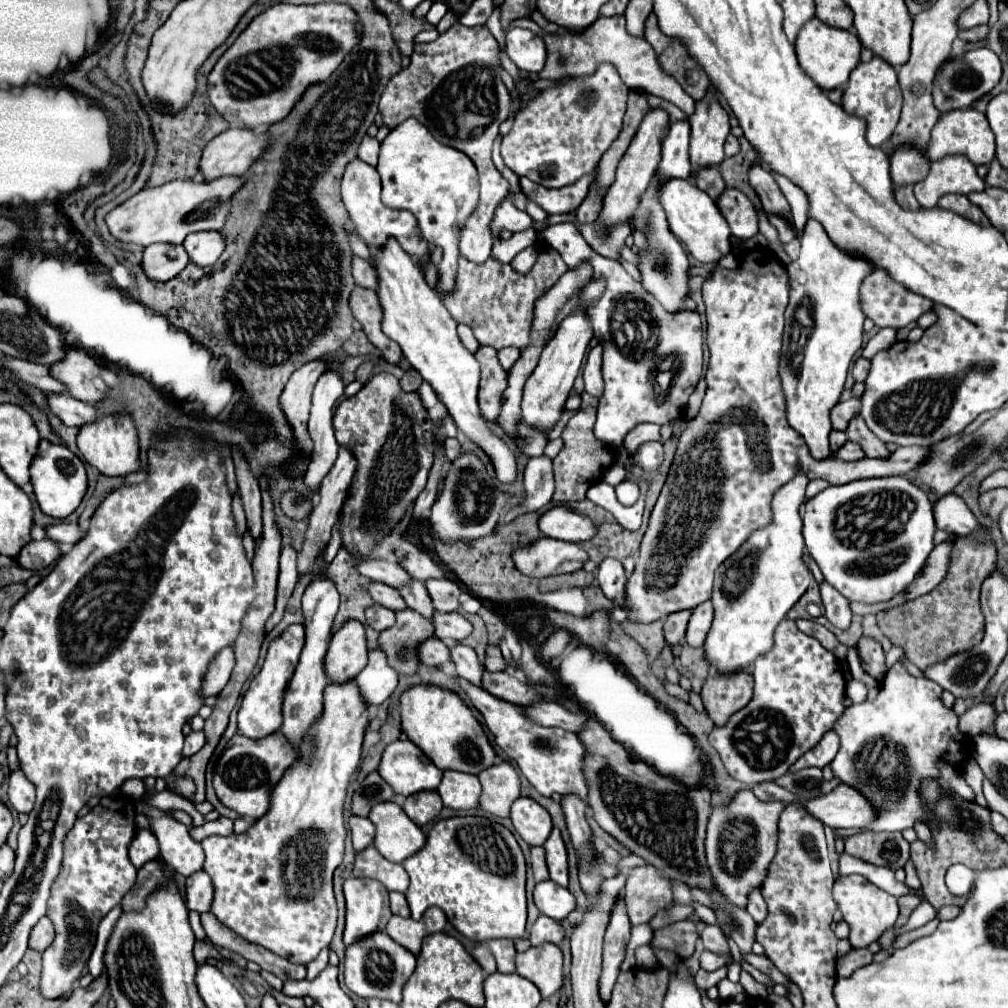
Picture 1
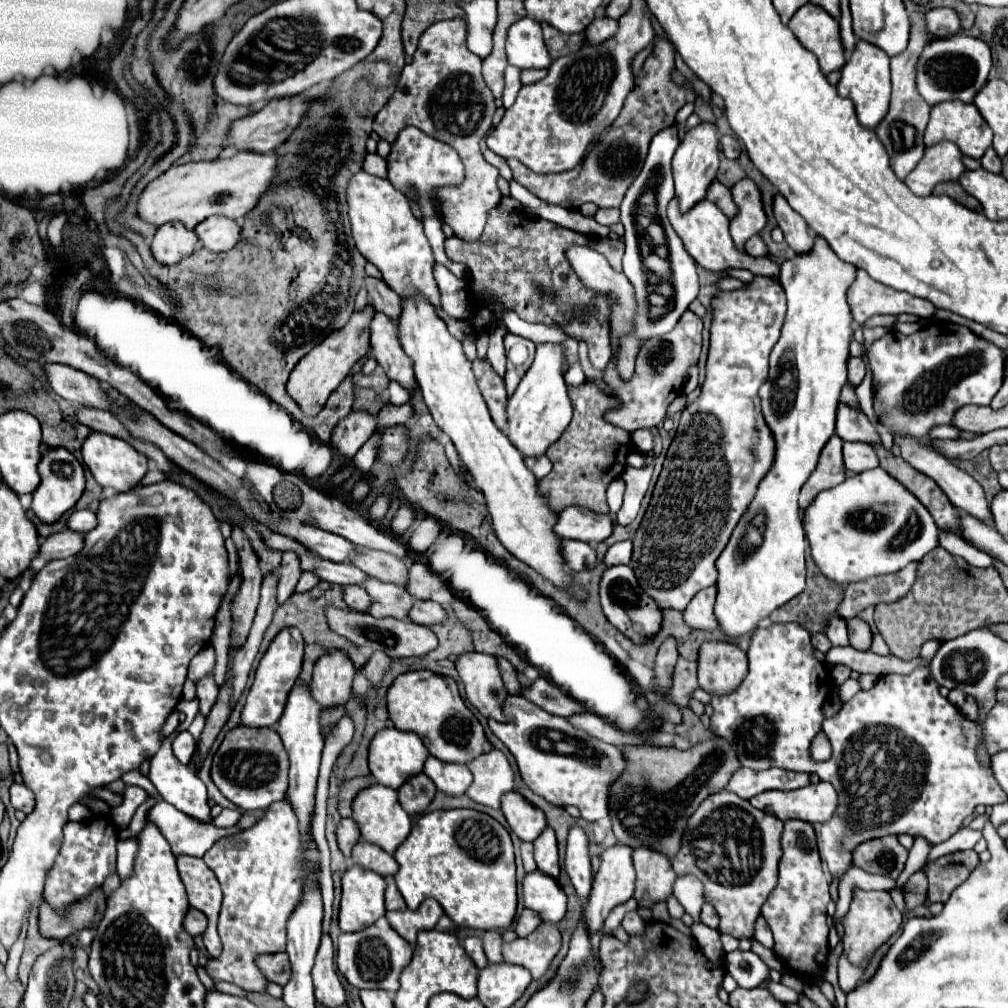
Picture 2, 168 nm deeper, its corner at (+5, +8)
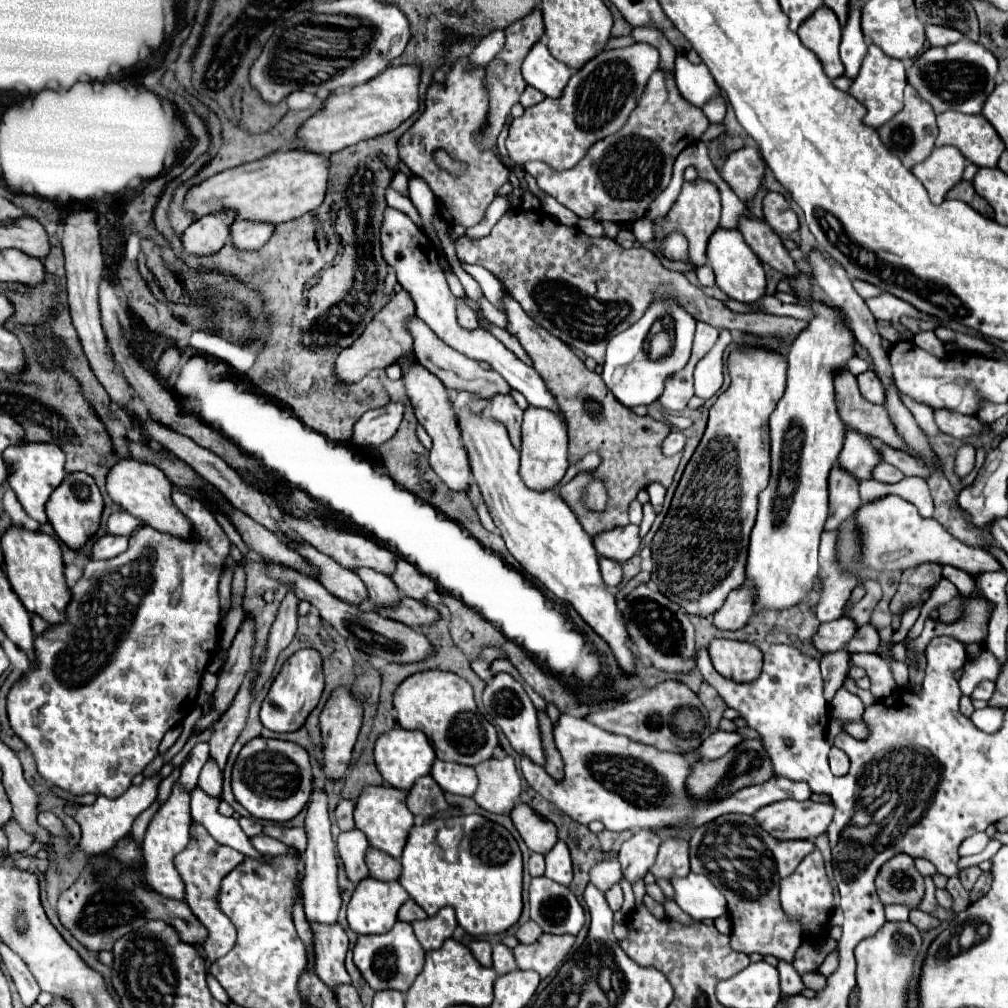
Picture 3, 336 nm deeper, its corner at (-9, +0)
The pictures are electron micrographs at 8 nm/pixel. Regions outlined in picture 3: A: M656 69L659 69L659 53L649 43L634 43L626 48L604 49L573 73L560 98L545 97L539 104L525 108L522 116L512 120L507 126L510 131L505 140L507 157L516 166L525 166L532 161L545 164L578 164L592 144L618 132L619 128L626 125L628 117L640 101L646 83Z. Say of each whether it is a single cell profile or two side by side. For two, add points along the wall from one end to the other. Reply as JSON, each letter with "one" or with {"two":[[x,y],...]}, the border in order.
{"A":"one"}

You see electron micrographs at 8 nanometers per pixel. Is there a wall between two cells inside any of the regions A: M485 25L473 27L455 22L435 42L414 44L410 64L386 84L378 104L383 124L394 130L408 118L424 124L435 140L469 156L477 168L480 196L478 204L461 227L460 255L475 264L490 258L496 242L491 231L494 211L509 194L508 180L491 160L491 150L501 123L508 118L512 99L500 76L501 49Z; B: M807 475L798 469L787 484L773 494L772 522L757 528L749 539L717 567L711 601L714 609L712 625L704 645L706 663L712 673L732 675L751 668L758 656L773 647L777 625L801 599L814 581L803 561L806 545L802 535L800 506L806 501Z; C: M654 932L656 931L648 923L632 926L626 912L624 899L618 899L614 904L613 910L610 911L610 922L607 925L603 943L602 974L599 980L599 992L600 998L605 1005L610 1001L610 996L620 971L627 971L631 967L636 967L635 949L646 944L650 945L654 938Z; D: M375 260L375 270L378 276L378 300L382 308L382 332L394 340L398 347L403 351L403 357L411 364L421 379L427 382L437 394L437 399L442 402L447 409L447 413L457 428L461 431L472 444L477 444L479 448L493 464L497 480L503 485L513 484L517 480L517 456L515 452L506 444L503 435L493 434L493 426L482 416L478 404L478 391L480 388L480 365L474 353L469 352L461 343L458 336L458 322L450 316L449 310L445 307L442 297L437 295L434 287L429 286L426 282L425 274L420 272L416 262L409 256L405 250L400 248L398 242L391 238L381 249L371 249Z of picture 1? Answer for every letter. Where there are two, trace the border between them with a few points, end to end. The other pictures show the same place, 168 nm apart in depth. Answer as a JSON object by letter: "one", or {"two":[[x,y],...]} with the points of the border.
{"A":"one","B":"one","C":{"two":[[632,926],[629,930],[629,938],[620,970]]},"D":"one"}

